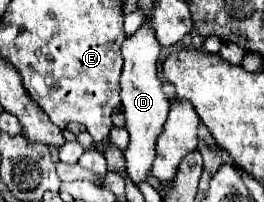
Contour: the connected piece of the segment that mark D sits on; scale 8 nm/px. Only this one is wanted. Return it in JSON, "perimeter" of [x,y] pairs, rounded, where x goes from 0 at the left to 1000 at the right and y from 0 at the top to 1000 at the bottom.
{"perimeter":[[[542,129],[511,158],[511,178],[473,188],[458,228],[473,327],[458,366],[458,495],[466,495],[466,564],[473,564],[473,634],[489,653],[489,713],[473,733],[473,792],[481,792],[481,851],[511,911],[542,901],[572,842],[572,802],[587,782],[587,683],[602,673],[602,644],[640,564],[640,485],[617,455],[617,416],[595,376],[595,297],[610,228],[572,168],[564,129]]]}

